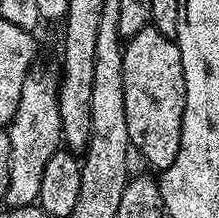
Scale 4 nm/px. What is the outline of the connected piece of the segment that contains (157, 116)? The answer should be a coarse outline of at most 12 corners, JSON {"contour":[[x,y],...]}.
{"contour":[[175,38],[124,43],[126,129],[155,169],[174,165],[186,81]]}

